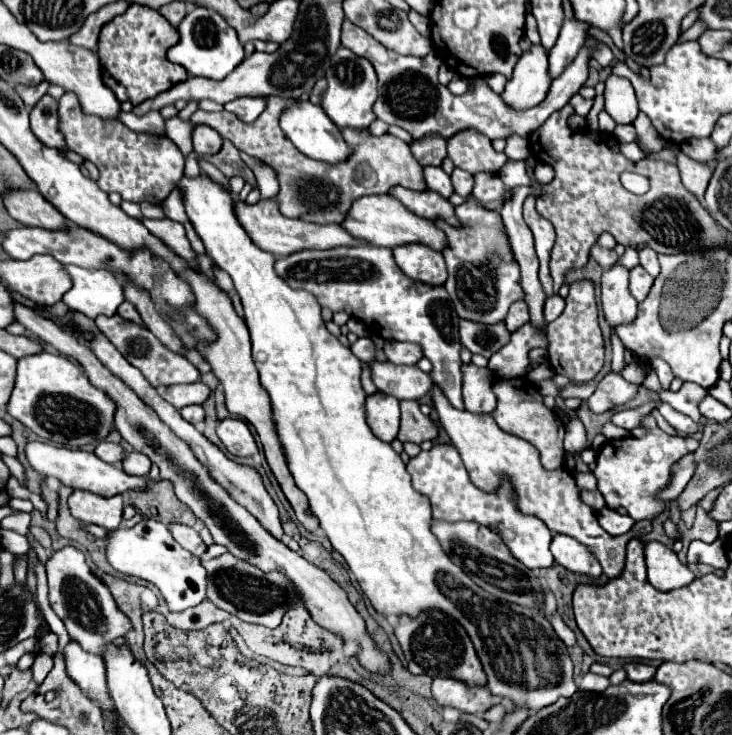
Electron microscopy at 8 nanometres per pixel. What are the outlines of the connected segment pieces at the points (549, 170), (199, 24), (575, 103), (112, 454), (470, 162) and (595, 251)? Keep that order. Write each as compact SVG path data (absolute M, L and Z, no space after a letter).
M538 162L535 169L534 169L536 180L544 185L552 181L554 178L554 170L553 168L543 162Z
M194 7L180 23L180 43L176 43L168 51L168 59L172 63L180 63L190 75L196 77L210 77L210 79L224 79L242 59L244 49L236 37L234 27L230 27L216 11L206 7Z
M574 95L568 103L570 103L570 105L574 107L574 111L576 111L578 115L582 115L582 117L586 117L588 111L592 109L592 99L582 99L580 95Z
M110 441L98 443L96 449L94 449L94 453L96 453L100 459L104 459L106 463L120 463L122 457L124 457L122 447L116 445L116 443L110 443Z
M460 131L452 139L448 139L448 143L448 157L456 167L468 173L498 173L507 162L505 153L494 151L492 141L484 139L484 135L480 135L478 131Z
M594 245L590 249L590 257L596 259L596 263L602 267L602 269L608 269L612 267L616 261L618 261L618 255L612 251L612 249L606 249L606 247L600 247L600 245Z

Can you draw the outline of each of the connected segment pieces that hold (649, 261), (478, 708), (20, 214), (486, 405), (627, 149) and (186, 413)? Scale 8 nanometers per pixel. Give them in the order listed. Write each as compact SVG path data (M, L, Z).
M640 247L640 265L652 275L656 277L660 273L660 265L658 265L658 253L652 251L650 247Z
M436 677L432 683L432 697L442 707L454 707L462 713L484 713L492 705L500 703L500 697L494 697L486 687L464 687L456 679Z
M36 189L10 191L2 201L8 213L22 225L36 225L52 231L68 227L68 219L64 219L64 215L60 215L60 211L56 211L56 207L52 207L52 203L48 203Z
M462 363L464 407L474 413L492 413L496 397L492 393L492 373L474 363Z
M620 143L620 151L632 161L640 161L640 159L646 157L646 153L642 153L636 143Z
M202 405L184 407L184 409L180 409L180 415L182 415L188 423L192 423L192 425L198 425L198 423L204 421L204 409L202 409Z

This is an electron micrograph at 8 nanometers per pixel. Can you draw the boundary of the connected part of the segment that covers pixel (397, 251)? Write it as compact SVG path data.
M408 243L392 249L396 265L410 279L420 279L422 283L444 285L446 281L446 263L440 251L428 249L428 245Z

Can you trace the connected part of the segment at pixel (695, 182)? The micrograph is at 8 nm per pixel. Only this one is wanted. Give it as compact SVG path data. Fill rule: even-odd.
M678 153L678 169L682 175L684 187L688 187L688 191L692 191L702 201L708 181L712 177L712 169L706 163L698 163L690 157L686 157L684 153Z

